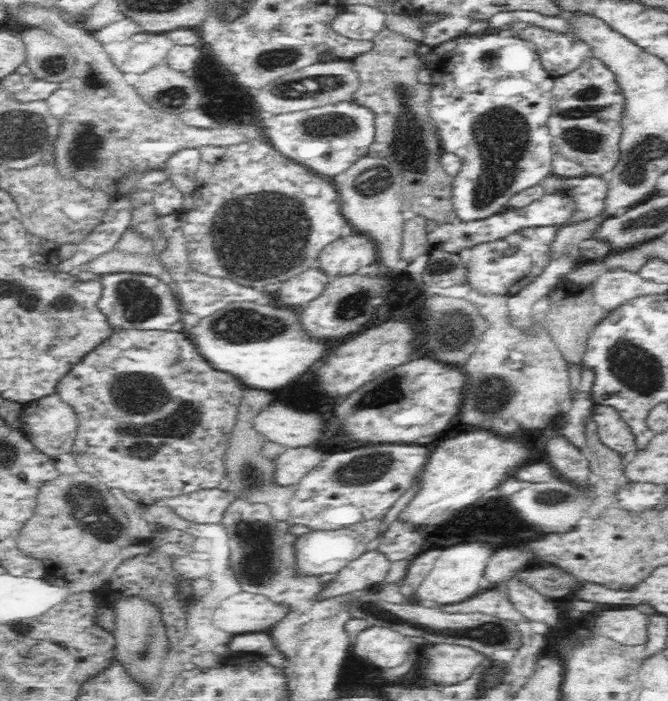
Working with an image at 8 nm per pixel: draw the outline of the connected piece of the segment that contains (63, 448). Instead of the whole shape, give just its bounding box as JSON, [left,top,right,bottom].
[18,392,77,458]

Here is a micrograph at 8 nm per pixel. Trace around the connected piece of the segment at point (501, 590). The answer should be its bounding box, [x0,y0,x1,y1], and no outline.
[442,586,524,623]

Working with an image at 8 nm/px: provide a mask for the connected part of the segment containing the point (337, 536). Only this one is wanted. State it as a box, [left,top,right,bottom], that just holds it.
[292,527,366,579]

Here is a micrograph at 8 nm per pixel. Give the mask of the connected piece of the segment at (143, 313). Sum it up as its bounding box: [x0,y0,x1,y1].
[96,274,183,331]

